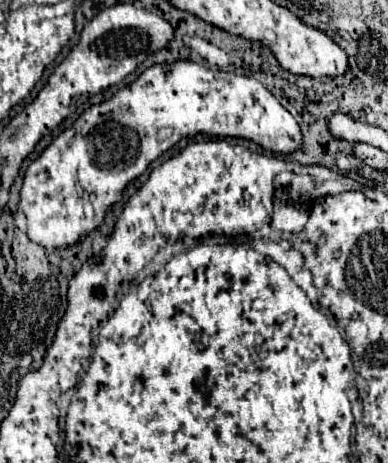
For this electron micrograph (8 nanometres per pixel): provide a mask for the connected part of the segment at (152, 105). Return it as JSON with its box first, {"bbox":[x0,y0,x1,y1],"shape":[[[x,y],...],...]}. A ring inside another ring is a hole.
{"bbox":[20,60,302,248],"shape":[[[192,60],[150,66],[132,84],[118,90],[110,100],[84,110],[70,130],[56,136],[50,146],[46,146],[44,152],[34,162],[30,162],[20,190],[20,206],[28,218],[28,238],[44,248],[72,246],[104,220],[106,210],[120,200],[124,186],[138,178],[152,160],[172,148],[180,138],[198,132],[220,138],[248,138],[260,144],[264,150],[282,154],[294,152],[302,144],[298,122],[256,78],[206,68]],[[86,200],[90,202],[94,214],[84,214],[82,204]]]}

